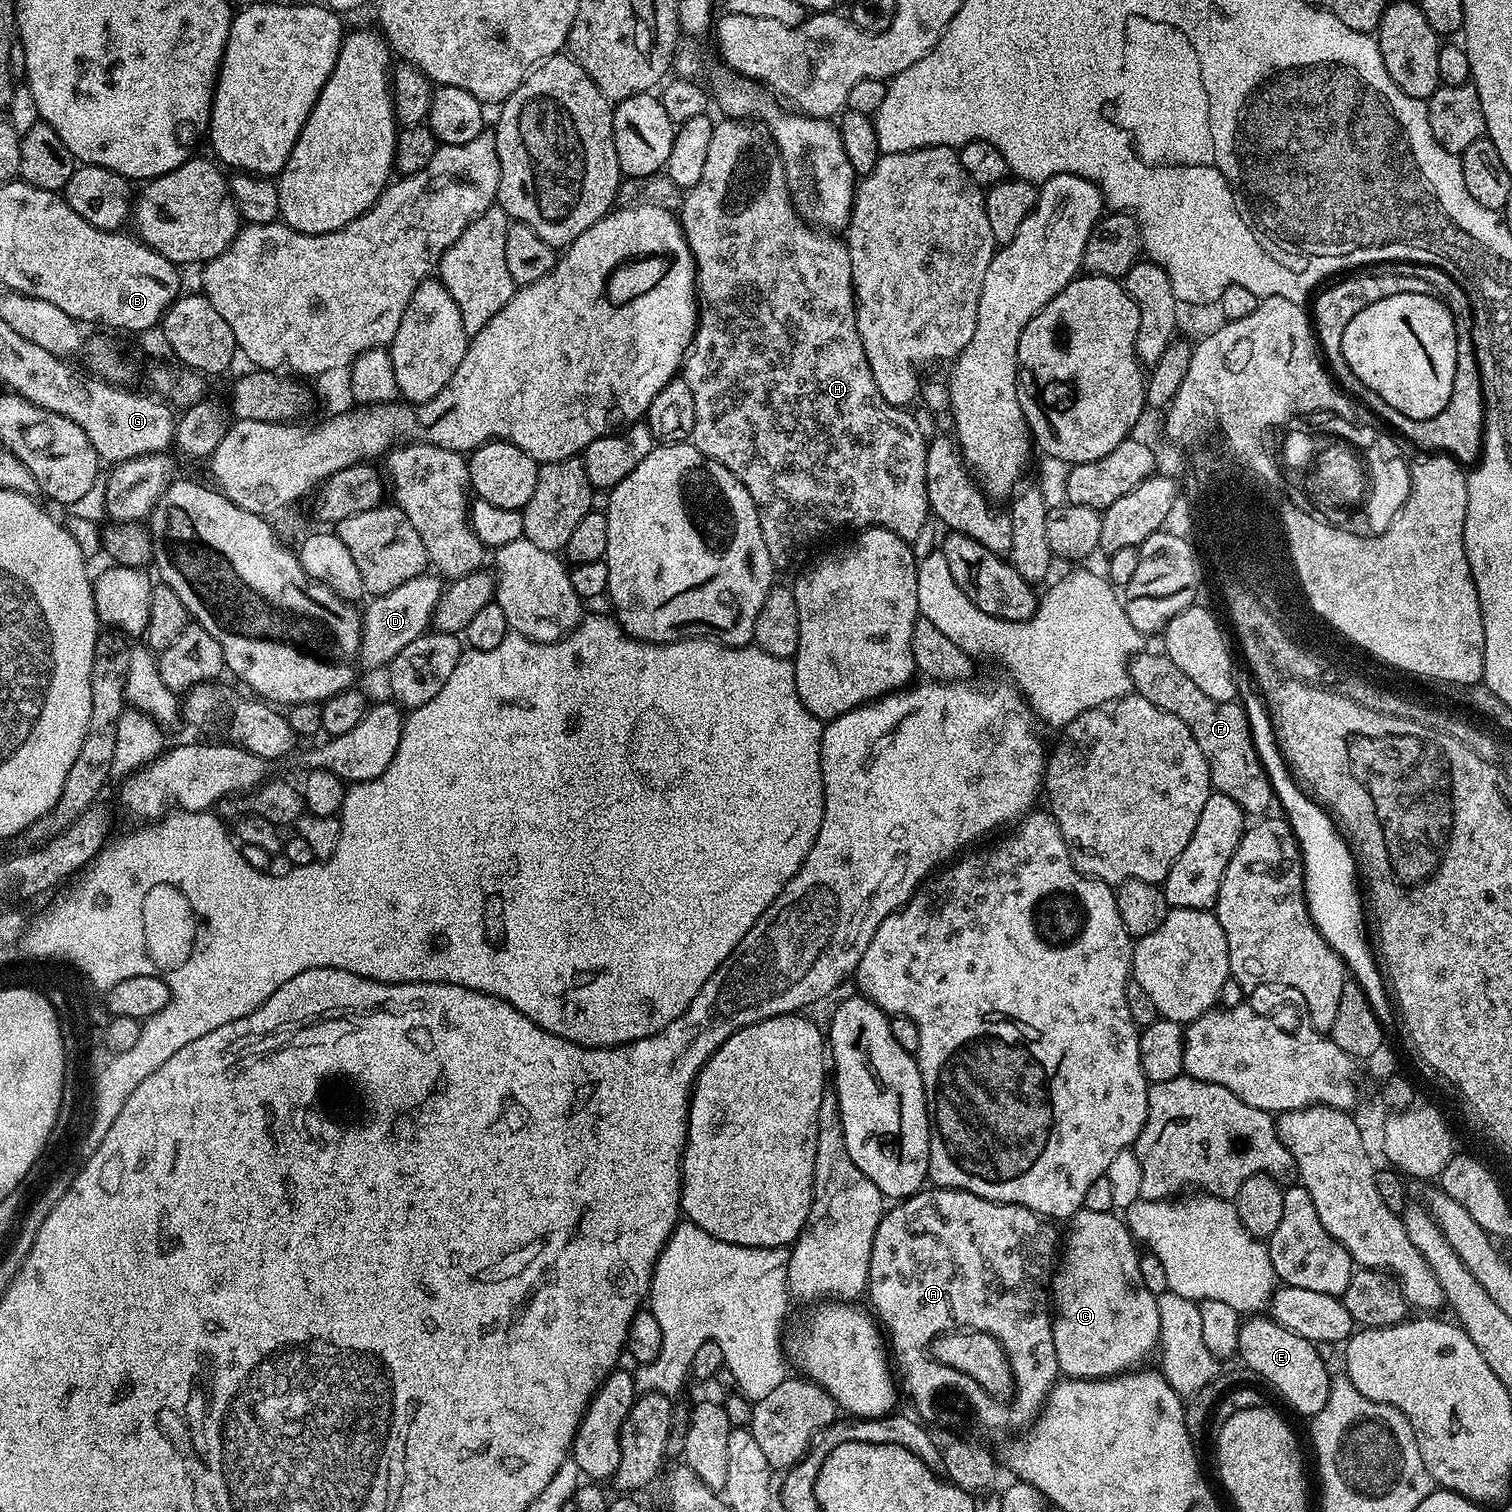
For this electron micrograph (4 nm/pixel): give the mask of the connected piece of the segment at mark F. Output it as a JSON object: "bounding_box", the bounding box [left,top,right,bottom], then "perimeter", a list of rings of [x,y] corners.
{"bounding_box":[1128,650,1274,817],"perimeter":[[[1145,650],[1133,656],[1128,663],[1128,673],[1135,695],[1146,698],[1146,702],[1154,702],[1154,706],[1182,718],[1182,722],[1190,726],[1194,742],[1198,742],[1202,754],[1206,754],[1213,789],[1226,794],[1226,798],[1234,798],[1249,817],[1263,817],[1269,811],[1267,808],[1274,804],[1274,793],[1239,703],[1214,702],[1214,698],[1206,698],[1206,694],[1202,694],[1202,690],[1198,690],[1198,686],[1194,686],[1194,682],[1190,682],[1190,678],[1186,678],[1186,674],[1182,674],[1160,650]]]}

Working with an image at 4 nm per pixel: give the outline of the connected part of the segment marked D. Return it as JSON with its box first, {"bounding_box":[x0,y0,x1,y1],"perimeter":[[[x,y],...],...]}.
{"bounding_box":[358,574,442,669],"perimeter":[[[421,574],[402,582],[402,586],[394,586],[381,596],[371,597],[363,605],[360,617],[360,644],[358,664],[361,669],[387,669],[393,658],[402,654],[414,638],[429,631],[432,615],[436,612],[438,598],[442,591],[442,580],[439,575]]]}

